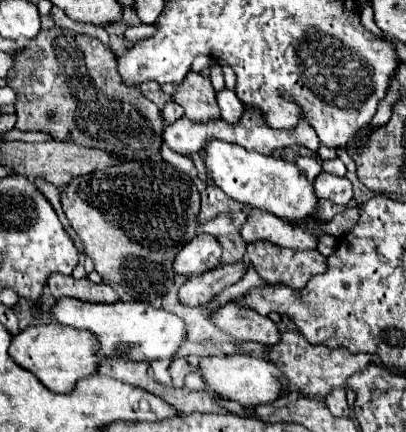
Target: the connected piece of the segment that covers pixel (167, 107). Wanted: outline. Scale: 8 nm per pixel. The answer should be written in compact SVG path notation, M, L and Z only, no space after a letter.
M166 102L164 104L164 108L160 110L162 112L162 116L164 116L164 122L166 124L170 124L170 122L176 122L178 118L182 118L184 116L184 112L182 112L182 106L180 104L176 104L176 102Z

